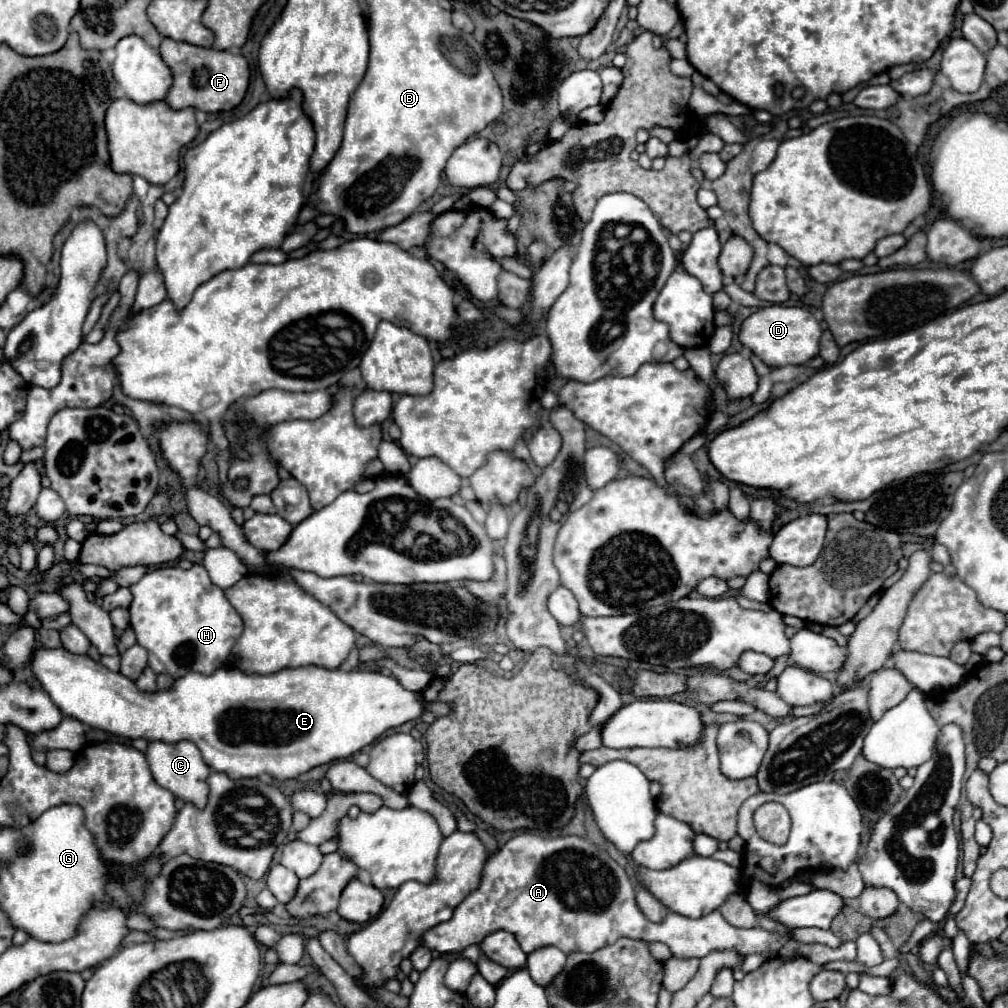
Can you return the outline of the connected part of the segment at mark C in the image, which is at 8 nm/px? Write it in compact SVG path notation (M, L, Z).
M149 743L147 745L147 761L153 773L153 779L169 789L173 795L177 795L177 799L185 801L185 803L195 803L197 807L205 807L207 803L207 777L209 777L209 767L205 765L205 761L201 759L201 753L197 751L195 743Z

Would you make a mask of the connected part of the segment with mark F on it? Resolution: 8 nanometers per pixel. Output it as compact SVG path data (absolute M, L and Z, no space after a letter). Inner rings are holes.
M163 39L159 53L173 73L173 85L165 97L165 103L169 107L173 109L195 107L205 113L215 113L215 111L229 111L241 103L249 85L249 63L241 53L205 49L173 39ZM197 55L199 59L191 61L191 57Z

